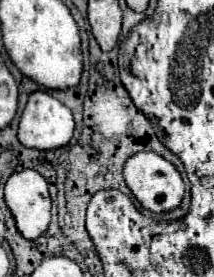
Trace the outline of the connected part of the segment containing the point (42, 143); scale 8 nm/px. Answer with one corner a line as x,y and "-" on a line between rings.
44,90
30,94
18,126
18,140
26,148
54,150
70,142
74,132
72,112

